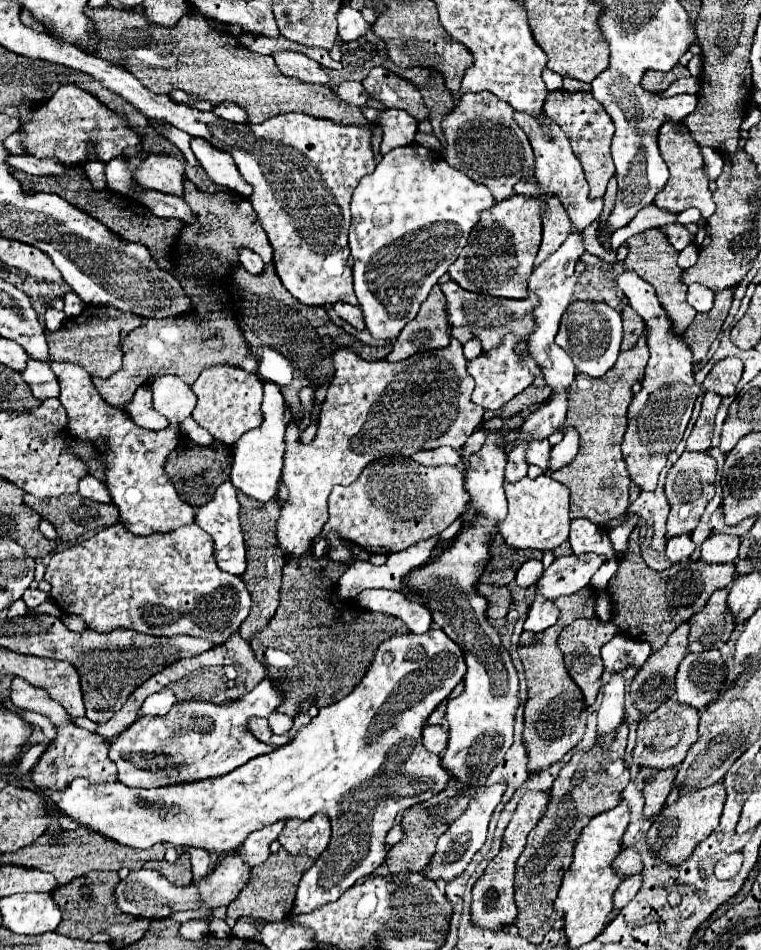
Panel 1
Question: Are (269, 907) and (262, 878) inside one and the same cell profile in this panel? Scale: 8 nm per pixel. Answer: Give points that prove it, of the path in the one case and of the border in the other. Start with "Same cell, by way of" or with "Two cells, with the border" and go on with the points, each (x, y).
Same cell, by way of (264, 894)

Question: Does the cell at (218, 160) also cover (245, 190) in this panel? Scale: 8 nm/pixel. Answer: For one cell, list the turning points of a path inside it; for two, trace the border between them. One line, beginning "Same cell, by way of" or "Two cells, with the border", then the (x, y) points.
Same cell, by way of (230, 173)

